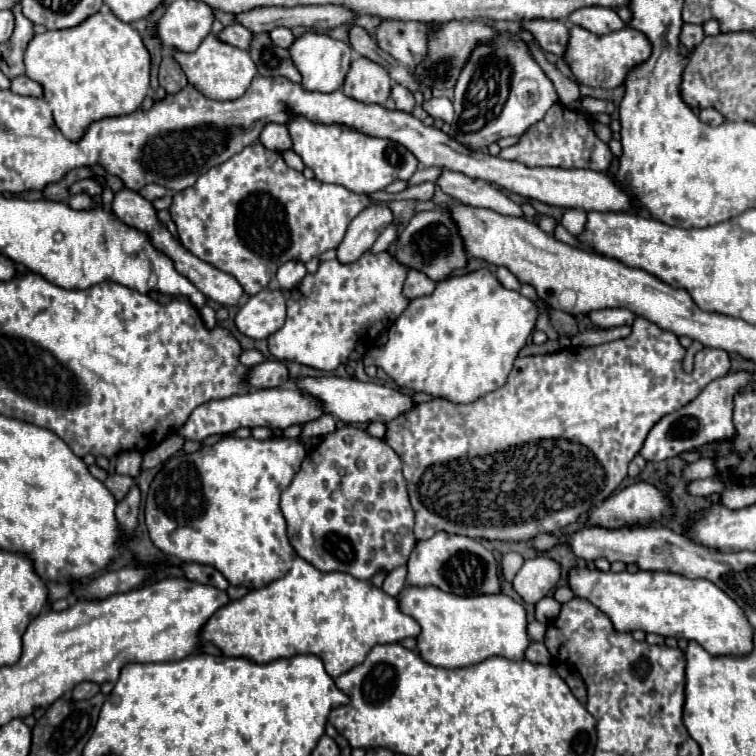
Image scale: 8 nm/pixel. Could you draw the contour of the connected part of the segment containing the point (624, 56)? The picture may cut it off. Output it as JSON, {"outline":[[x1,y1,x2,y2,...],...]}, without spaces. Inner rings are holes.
{"outline":[[572,25,568,47,562,55,562,61,570,67,576,81,588,87,602,87,602,89,616,89,622,85,630,67,646,61,650,57,650,41,636,29,624,27,620,31,608,35,594,35,584,27]]}

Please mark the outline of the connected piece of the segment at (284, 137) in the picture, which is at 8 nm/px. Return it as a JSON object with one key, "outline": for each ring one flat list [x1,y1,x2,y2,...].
{"outline":[[268,123,260,133,260,143,270,151,288,151,292,147,292,139,288,135,288,129,280,123]]}

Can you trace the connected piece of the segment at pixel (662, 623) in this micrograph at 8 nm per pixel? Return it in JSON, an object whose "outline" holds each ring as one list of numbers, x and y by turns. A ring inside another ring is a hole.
{"outline":[[572,567,568,571,568,585,576,597,588,599,594,607,610,617,616,631,632,633,658,633,664,637,680,637,700,643,710,655,744,655,752,651,752,625,746,621,744,611,712,581,708,579,688,579,670,571,636,571,636,573,612,573,588,567]]}

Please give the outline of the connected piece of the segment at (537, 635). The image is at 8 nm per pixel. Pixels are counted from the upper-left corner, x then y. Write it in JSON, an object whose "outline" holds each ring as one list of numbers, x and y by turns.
{"outline":[[532,621,527,626,527,633,534,641,543,641,547,625,538,621]]}

